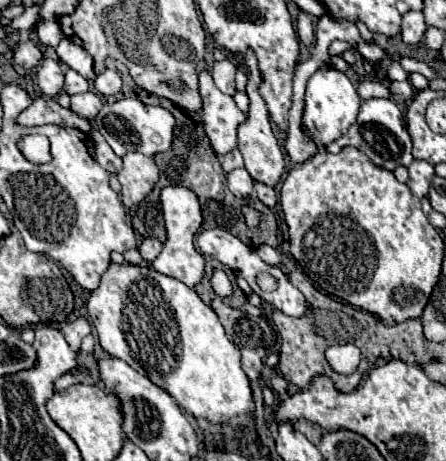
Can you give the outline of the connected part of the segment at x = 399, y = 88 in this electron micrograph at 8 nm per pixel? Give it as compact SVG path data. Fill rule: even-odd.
M392 80L392 82L390 82L390 92L396 94L396 96L402 96L404 100L408 100L408 98L412 98L414 88L410 86L408 80L404 80L404 82L396 82L396 80Z

